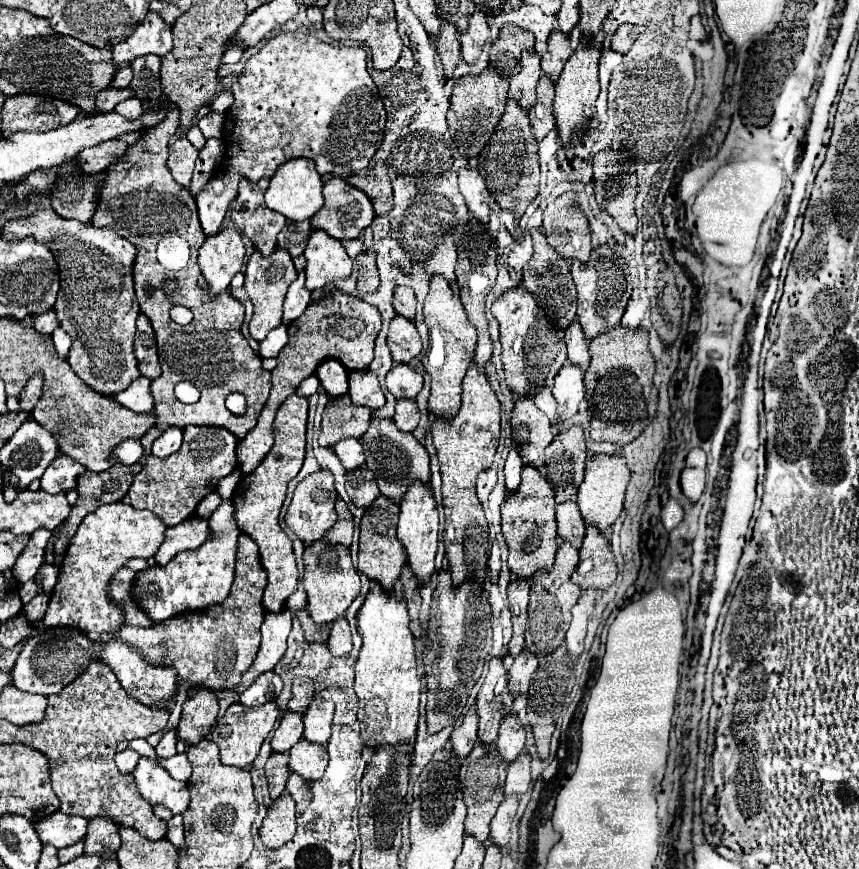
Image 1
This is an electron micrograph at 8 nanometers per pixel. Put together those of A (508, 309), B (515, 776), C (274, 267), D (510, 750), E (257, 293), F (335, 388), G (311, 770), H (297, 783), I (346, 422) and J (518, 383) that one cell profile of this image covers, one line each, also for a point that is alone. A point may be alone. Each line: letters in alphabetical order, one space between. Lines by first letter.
A J
B
C E
D
F
G
H
I

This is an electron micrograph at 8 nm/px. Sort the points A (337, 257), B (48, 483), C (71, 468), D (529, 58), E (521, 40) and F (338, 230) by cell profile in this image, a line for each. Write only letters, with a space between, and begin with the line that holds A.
A
B C
D
E
F

